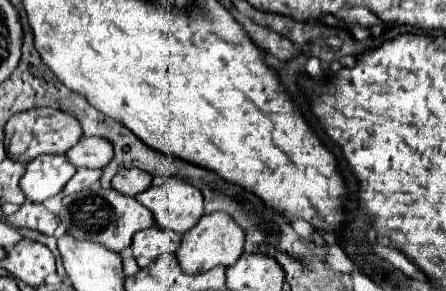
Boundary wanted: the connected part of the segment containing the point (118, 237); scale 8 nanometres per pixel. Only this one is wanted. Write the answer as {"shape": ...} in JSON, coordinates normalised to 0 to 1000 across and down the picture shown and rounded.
{"shape":[[[222,636],[168,670],[146,670],[132,753],[146,794],[159,801],[164,814],[231,835],[240,856],[262,863],[262,869],[271,869],[276,856],[294,842],[294,821],[307,794],[348,773],[343,739],[330,711],[307,698],[298,677],[271,670],[258,649],[226,649]]]}

